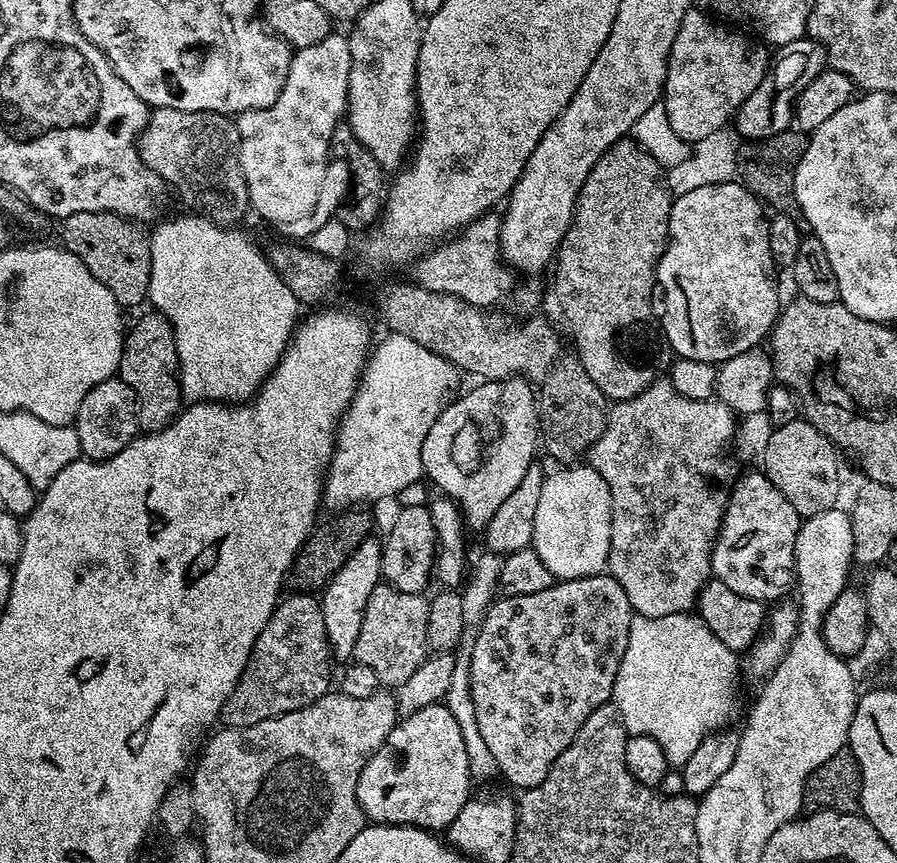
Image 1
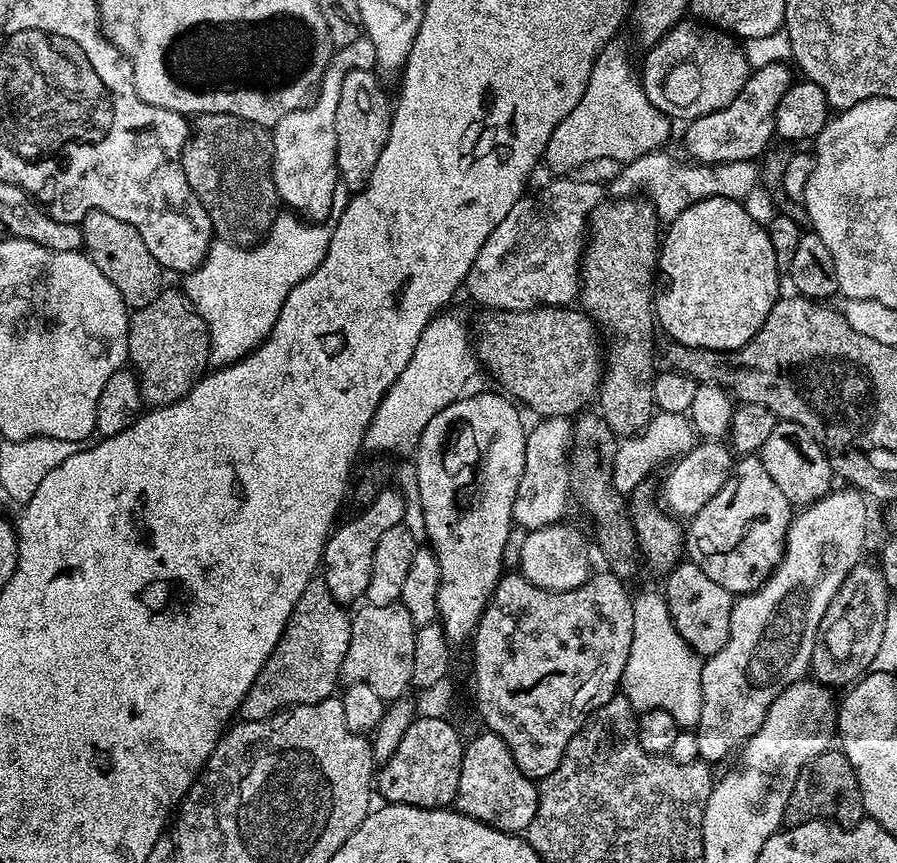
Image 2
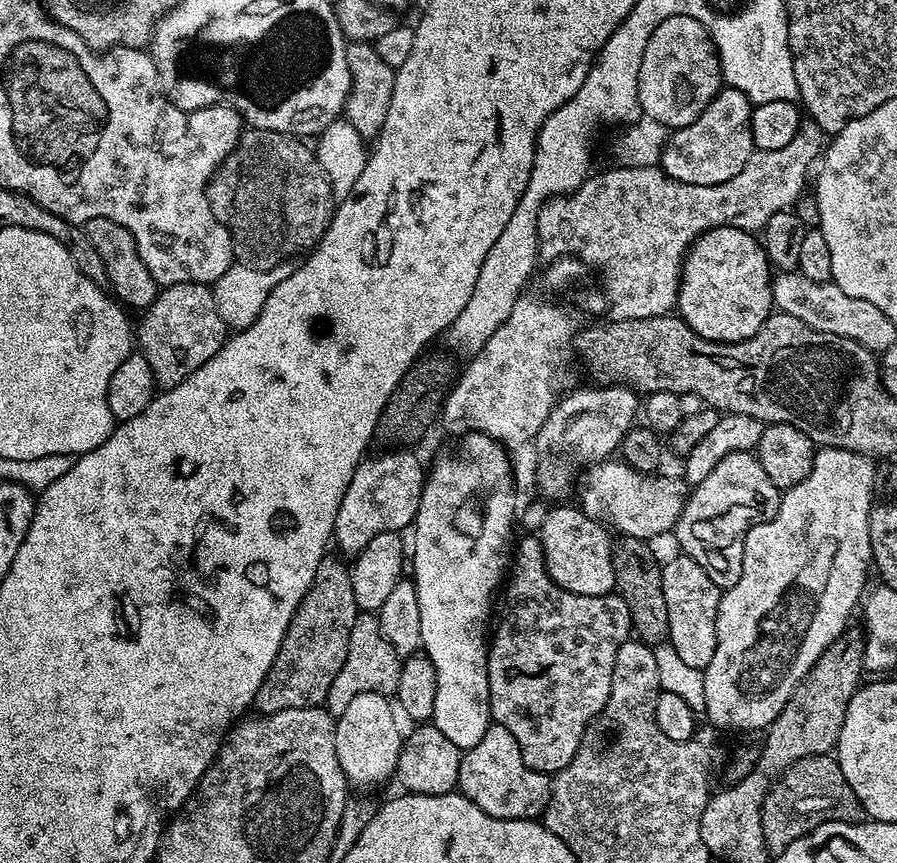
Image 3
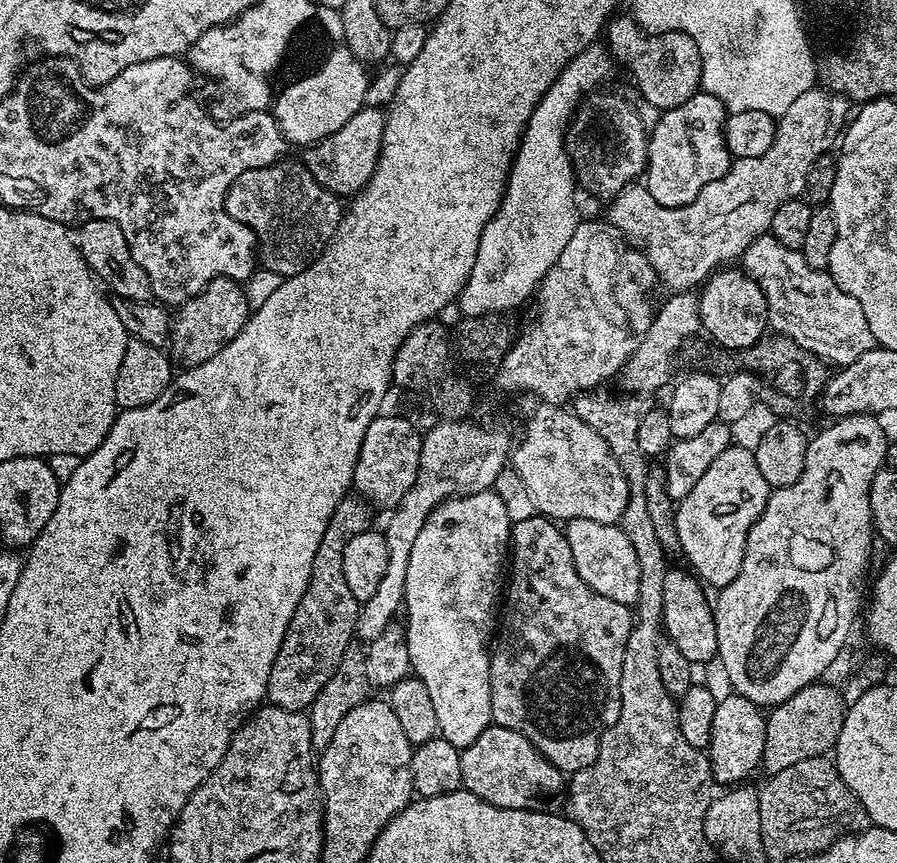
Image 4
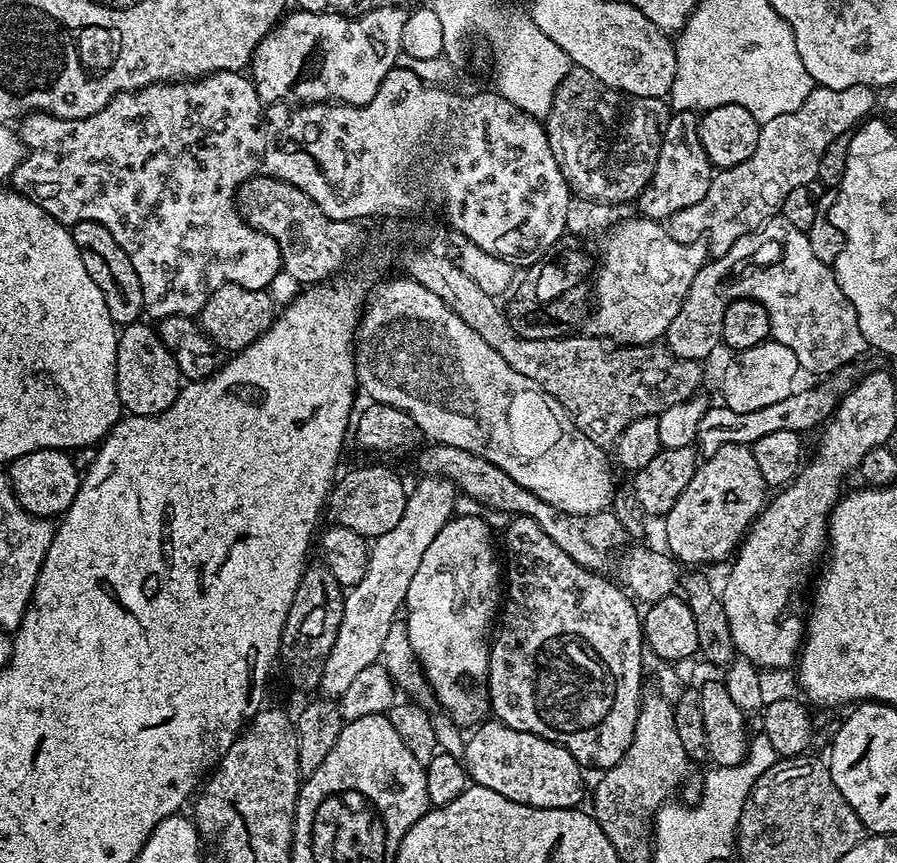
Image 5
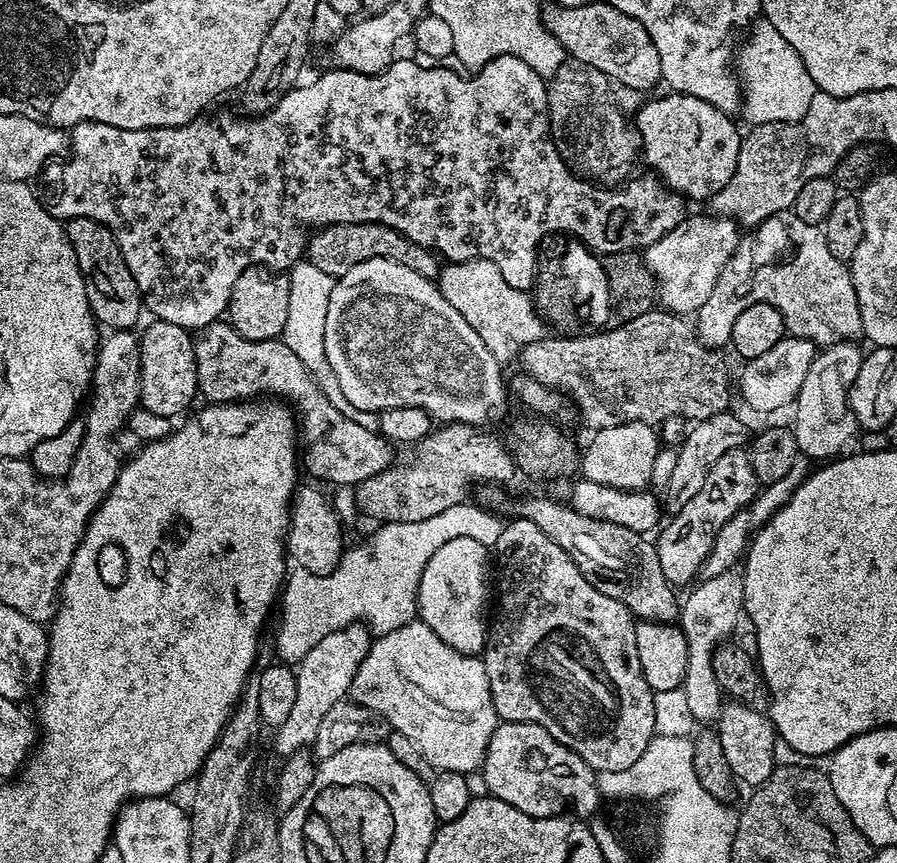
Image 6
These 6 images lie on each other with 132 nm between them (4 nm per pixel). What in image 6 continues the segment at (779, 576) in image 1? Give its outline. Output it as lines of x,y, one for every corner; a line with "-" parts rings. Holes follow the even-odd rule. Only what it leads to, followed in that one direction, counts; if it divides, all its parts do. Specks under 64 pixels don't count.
735,448
722,454
722,458
714,462
706,482
694,494
694,498
690,498
690,502
686,502
686,506
671,517
669,524
667,521
663,525
660,540
655,541
658,562
662,562
662,574
666,574
668,583
673,586
691,585
697,579
705,558
711,554
711,547
722,526
747,509
757,495
756,475
750,466
747,451

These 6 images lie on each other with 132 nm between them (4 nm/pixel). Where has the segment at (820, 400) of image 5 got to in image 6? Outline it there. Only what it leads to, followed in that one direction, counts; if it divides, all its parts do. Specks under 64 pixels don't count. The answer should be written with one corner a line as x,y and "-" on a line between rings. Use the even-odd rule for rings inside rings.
729,410
714,414
705,420
697,420
687,429
687,435
676,448
678,463
674,465
666,485
668,497
665,495
662,500
663,507
667,511
669,508
669,513
675,514
678,510
682,510
682,506
686,506
690,498
694,498
694,494
706,482
714,462
718,462
722,454
735,448
744,448
749,443
750,431
748,432
747,426
735,416
734,412

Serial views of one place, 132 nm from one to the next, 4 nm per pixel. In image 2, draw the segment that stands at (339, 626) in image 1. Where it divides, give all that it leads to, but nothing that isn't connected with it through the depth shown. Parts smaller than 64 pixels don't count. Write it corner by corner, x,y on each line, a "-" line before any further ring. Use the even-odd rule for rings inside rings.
385,488
382,494
378,494
378,498
374,498
374,502
359,509
353,520
346,521
344,525
341,523
328,537
322,557
322,579
326,586
330,586
330,594
334,594
339,604
351,605
351,600
356,600
359,596
361,599
367,593
370,574
374,570
374,546
378,546
378,538
382,538
382,534
386,534
390,526
405,523
404,511
408,504
404,501
403,494
395,492
394,488

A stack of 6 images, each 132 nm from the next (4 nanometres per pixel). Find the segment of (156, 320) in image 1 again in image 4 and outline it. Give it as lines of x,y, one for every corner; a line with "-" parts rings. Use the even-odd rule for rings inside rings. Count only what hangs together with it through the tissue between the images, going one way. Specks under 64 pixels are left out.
225,276
214,278
194,298
179,305
172,322
170,356
181,369
210,362
222,346
226,346
242,330
250,315
248,299
243,287

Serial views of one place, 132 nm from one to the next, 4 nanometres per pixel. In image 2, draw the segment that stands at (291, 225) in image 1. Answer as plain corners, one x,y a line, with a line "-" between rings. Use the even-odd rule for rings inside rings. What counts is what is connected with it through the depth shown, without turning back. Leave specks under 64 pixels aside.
363,34
350,46
336,48
311,103
286,114
286,118
279,120
271,129
272,177
276,194
285,205
289,204
296,211
293,213
299,214
305,221
320,222
323,221
320,220
323,216
333,215
332,199
336,196
336,188
338,189
334,134
334,114
338,114
338,94
342,90
346,74
350,74
356,68
371,69
375,62
374,46

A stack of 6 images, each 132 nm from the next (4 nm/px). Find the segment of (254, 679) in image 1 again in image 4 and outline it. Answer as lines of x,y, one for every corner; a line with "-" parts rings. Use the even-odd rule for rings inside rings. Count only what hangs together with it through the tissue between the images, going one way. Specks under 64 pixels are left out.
349,494
330,514
330,523
326,525
326,534
322,534
322,542
318,542
318,550
314,554
314,566
310,566
310,582
306,586
306,594
302,594
302,602
298,602
298,610
294,610
294,618
290,618
290,626
286,626
286,634
282,638
282,646
278,646
278,658
274,658
274,666
270,666
268,679
267,703
274,708
304,712
312,707
314,698
318,698
318,690
330,682
334,670
338,670
338,662
342,662
342,654
353,647
356,636
356,620
360,616
361,601
350,594
350,586
346,586
346,574
342,574
342,550
346,550
346,542
358,534
369,531
373,527
372,512
367,500
356,494

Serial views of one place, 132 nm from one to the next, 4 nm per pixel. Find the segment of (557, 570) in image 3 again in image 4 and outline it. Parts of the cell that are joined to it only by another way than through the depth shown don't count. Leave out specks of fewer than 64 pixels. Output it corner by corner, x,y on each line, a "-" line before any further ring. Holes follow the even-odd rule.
572,519
567,521
564,529
579,577
596,593
628,607
635,605
640,581
637,554
620,526
590,519

